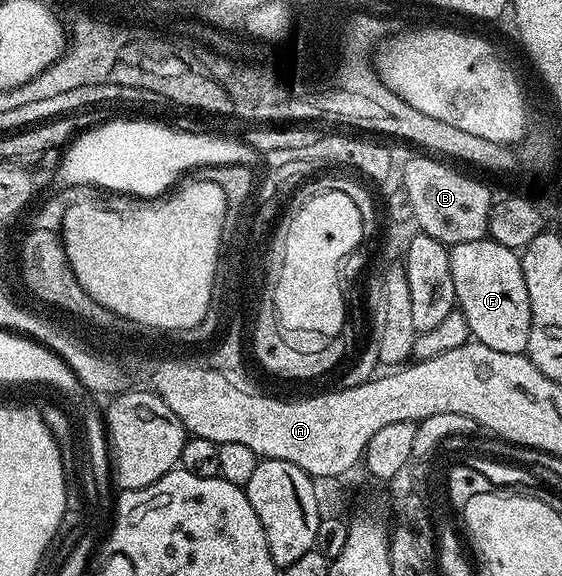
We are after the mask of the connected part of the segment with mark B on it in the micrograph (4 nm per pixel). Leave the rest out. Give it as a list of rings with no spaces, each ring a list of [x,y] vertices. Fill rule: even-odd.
[[[429,154],[421,155],[425,156],[413,156],[402,166],[399,180],[400,187],[405,188],[411,198],[413,220],[421,227],[418,229],[446,246],[486,239],[489,234],[489,210],[495,203],[495,196],[479,181],[448,168],[453,167],[448,163]]]

